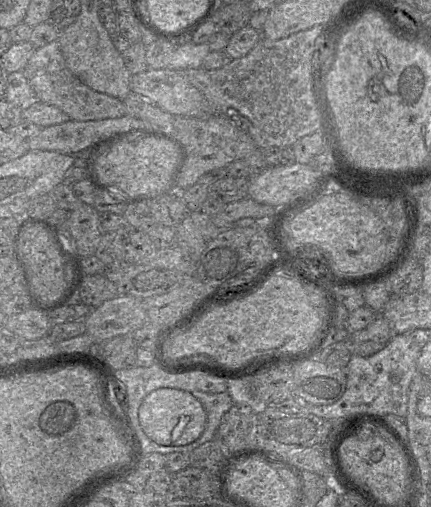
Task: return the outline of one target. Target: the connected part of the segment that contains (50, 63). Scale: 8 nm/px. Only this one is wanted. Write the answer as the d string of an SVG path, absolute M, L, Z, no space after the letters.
M58 41L36 47L22 71L37 100L56 106L67 115L68 119L90 121L116 118L126 114L123 99L91 89L68 69Z

